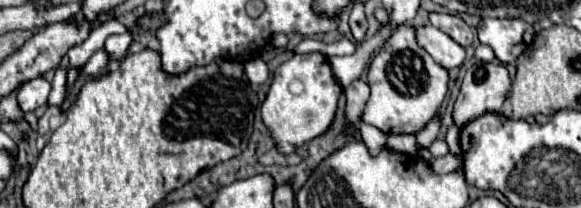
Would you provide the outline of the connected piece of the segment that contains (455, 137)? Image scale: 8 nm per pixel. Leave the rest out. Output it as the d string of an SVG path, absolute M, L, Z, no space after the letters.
M453 124L447 132L447 144L449 144L449 150L455 152L455 154L461 154L461 148L459 148L459 128Z

